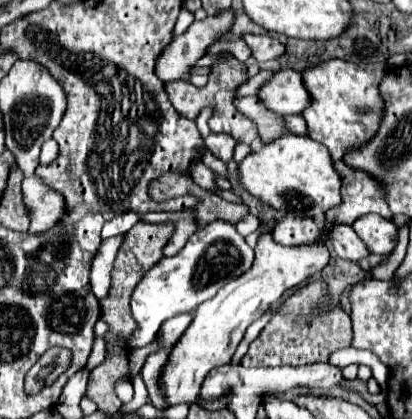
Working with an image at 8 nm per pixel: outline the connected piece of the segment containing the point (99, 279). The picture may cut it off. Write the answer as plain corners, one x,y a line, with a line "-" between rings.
113,236
109,240
105,240
97,252
97,256
93,258
93,266
91,266
91,290
93,294
103,300
109,294
109,282
111,282
111,268
113,268
113,260
115,254
119,250
119,246
123,244
125,236

